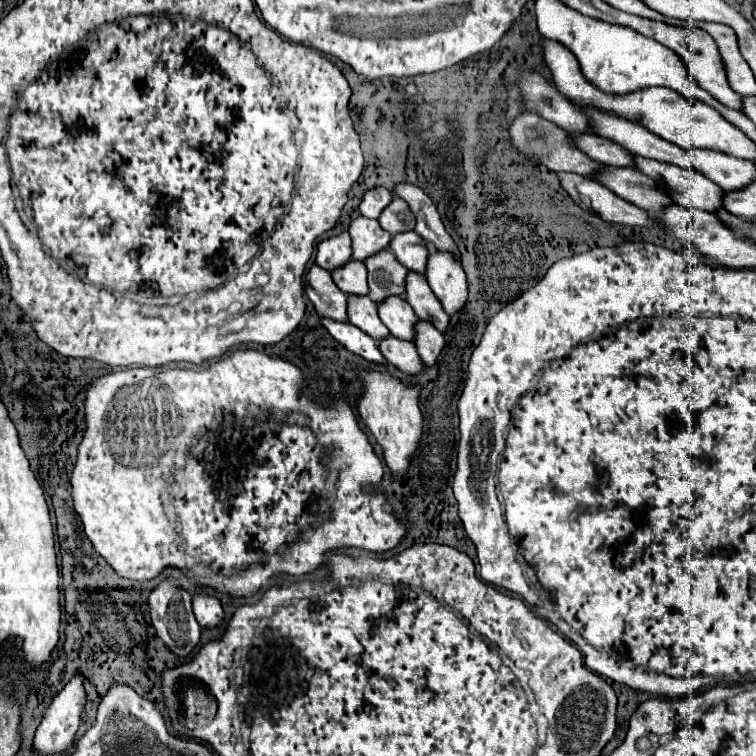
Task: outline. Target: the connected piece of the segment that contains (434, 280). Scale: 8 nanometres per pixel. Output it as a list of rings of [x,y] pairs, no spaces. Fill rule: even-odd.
[[[430,250],[426,262],[426,278],[448,314],[462,310],[464,298],[468,296],[468,284],[462,262],[452,252]]]

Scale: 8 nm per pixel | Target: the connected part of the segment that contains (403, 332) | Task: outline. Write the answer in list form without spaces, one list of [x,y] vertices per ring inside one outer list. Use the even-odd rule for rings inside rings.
[[[390,296],[378,302],[378,316],[392,336],[412,340],[412,324],[416,324],[416,314],[404,298]]]

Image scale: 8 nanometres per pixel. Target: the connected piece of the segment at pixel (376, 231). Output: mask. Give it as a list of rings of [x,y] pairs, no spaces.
[[[366,216],[354,218],[348,226],[348,232],[352,238],[352,250],[354,250],[352,256],[356,260],[364,260],[376,250],[386,248],[386,244],[390,244],[392,240],[392,236],[386,230],[382,230],[378,220],[370,220]]]

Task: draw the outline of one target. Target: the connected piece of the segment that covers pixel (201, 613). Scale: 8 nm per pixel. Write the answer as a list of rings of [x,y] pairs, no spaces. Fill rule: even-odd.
[[[196,592],[194,594],[194,616],[198,620],[198,624],[202,628],[214,628],[222,624],[224,612],[222,612],[222,604],[216,596],[204,594],[204,592]]]

